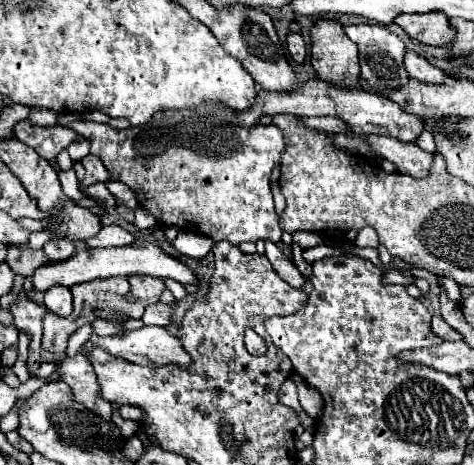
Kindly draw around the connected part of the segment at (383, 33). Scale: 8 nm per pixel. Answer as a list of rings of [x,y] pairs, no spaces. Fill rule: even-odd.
[[[368,23],[348,25],[344,29],[346,29],[346,35],[358,45],[362,77],[366,77],[366,81],[372,85],[370,89],[374,89],[374,91],[382,91],[386,87],[394,89],[394,87],[400,87],[408,81],[408,73],[404,69],[406,47],[394,33],[386,31],[386,27],[382,27],[382,25],[368,25]],[[392,77],[398,77],[398,79],[392,79]]]

